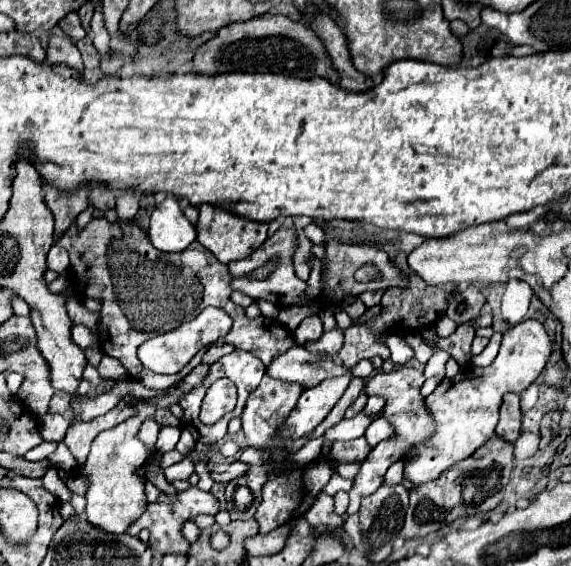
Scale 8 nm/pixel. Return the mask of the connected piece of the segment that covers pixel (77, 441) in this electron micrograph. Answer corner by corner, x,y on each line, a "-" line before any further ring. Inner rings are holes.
113,409
113,411
109,411
109,413
101,415
101,417
91,419
91,421
83,421
81,417
75,417
73,423
69,425
63,441
67,443
71,453
77,457
77,463
85,461
85,457
89,453
89,447
91,447
91,441
95,439
95,435
99,435
101,431
105,431
109,427
119,425
129,415
133,415
133,411
135,409

